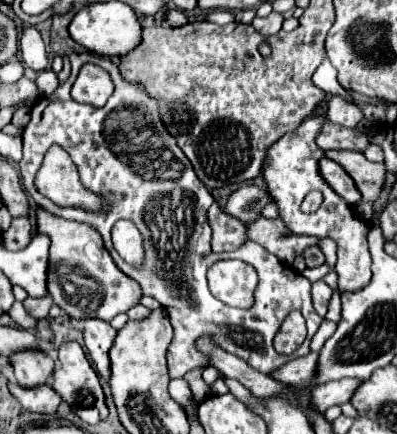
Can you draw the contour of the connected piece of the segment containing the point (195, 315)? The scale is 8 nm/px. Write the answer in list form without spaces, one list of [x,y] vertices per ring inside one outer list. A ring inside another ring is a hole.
[[[74,52],[70,54],[70,64],[72,64],[70,78],[64,84],[60,84],[58,90],[54,90],[54,94],[40,98],[30,110],[32,118],[22,134],[24,158],[18,164],[20,178],[26,192],[34,198],[38,206],[62,218],[94,226],[102,234],[104,246],[114,258],[116,266],[126,276],[134,278],[140,284],[144,296],[152,296],[162,304],[174,326],[174,342],[168,348],[170,378],[178,378],[178,374],[186,374],[192,368],[202,368],[210,364],[210,358],[198,350],[196,342],[200,336],[210,336],[216,346],[250,362],[252,368],[264,374],[270,374],[272,370],[276,370],[278,366],[286,364],[292,358],[308,354],[310,340],[318,330],[318,326],[322,324],[322,318],[312,308],[310,282],[252,240],[246,240],[234,252],[222,252],[222,254],[212,252],[210,224],[206,218],[206,210],[210,208],[214,198],[210,190],[202,186],[202,182],[198,182],[198,176],[194,174],[188,158],[164,128],[156,100],[150,98],[142,86],[128,84],[126,80],[122,80],[118,66],[104,56],[92,52]],[[86,62],[98,64],[112,76],[114,94],[104,108],[78,104],[70,98],[70,88],[74,84],[74,78],[78,76],[78,70]],[[52,144],[62,146],[70,154],[72,162],[78,168],[82,186],[86,186],[86,190],[94,190],[94,194],[102,194],[102,198],[110,202],[110,210],[92,212],[92,210],[82,210],[82,206],[80,208],[58,206],[36,190],[34,176],[42,166],[42,158]],[[172,206],[176,206],[176,212],[172,212]],[[122,218],[132,220],[136,228],[142,232],[144,252],[146,252],[142,268],[126,264],[112,246],[110,230],[114,222]],[[224,258],[238,258],[256,268],[258,272],[256,304],[250,310],[230,308],[220,300],[212,300],[212,294],[206,286],[206,270],[210,268],[210,264]],[[192,262],[196,262],[196,276],[192,274],[194,266]],[[292,310],[300,310],[302,316],[306,318],[308,336],[294,354],[278,354],[272,346],[272,340],[274,334],[278,334],[286,314],[290,314]]]

